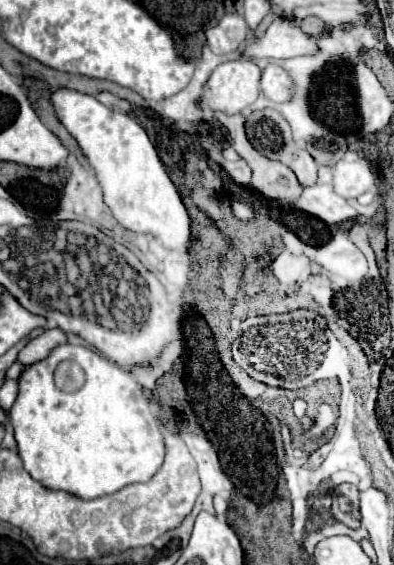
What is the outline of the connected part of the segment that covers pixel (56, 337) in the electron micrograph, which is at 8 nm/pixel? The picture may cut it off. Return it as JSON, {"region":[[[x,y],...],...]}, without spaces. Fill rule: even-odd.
{"region":[[[60,328],[46,330],[44,334],[40,334],[38,338],[34,338],[30,344],[26,344],[26,346],[20,350],[18,360],[20,360],[24,366],[36,364],[36,362],[44,360],[56,346],[62,346],[62,344],[66,344],[66,334],[64,334]]]}

